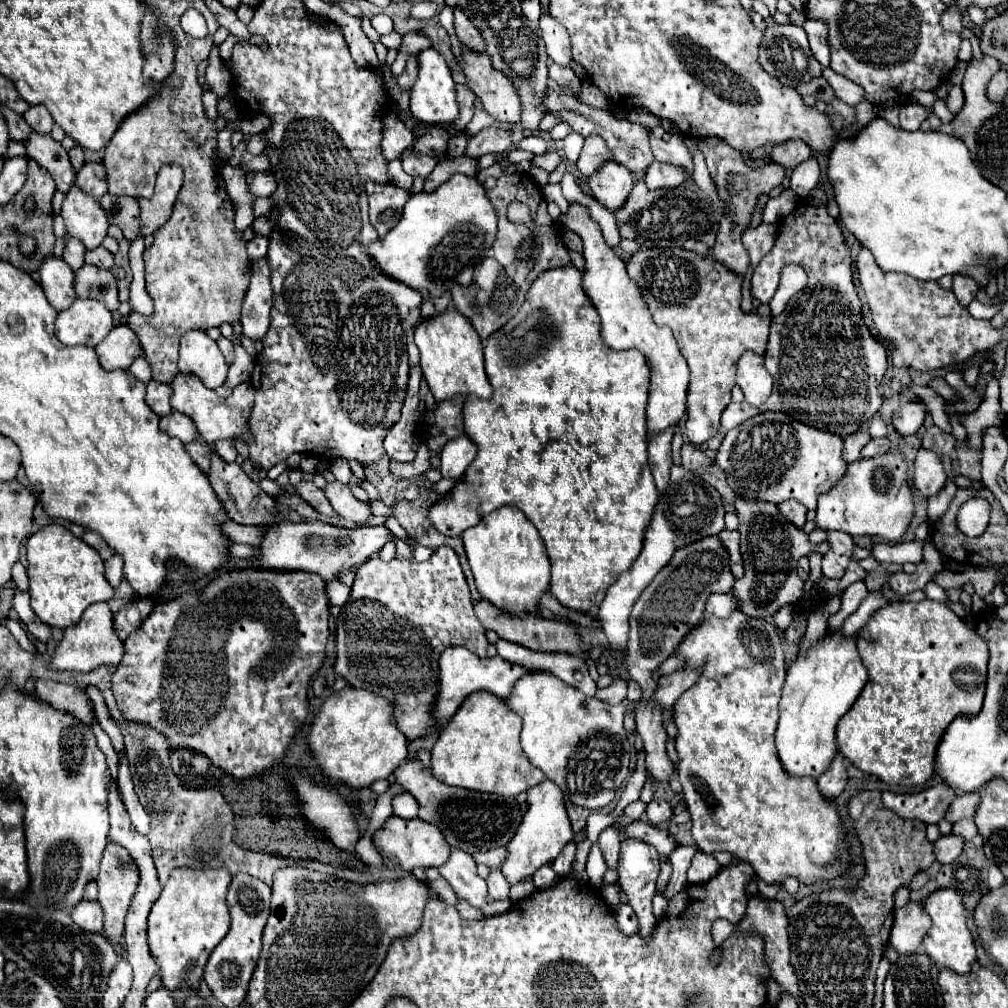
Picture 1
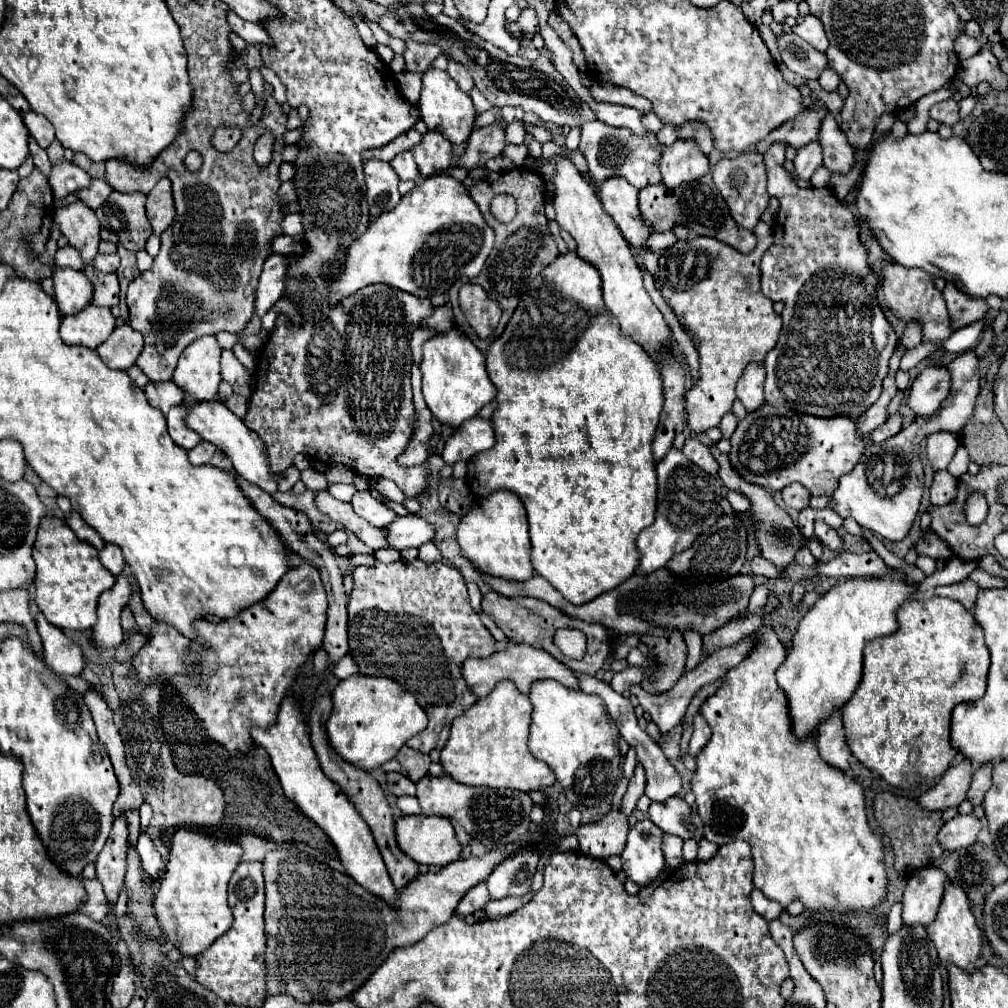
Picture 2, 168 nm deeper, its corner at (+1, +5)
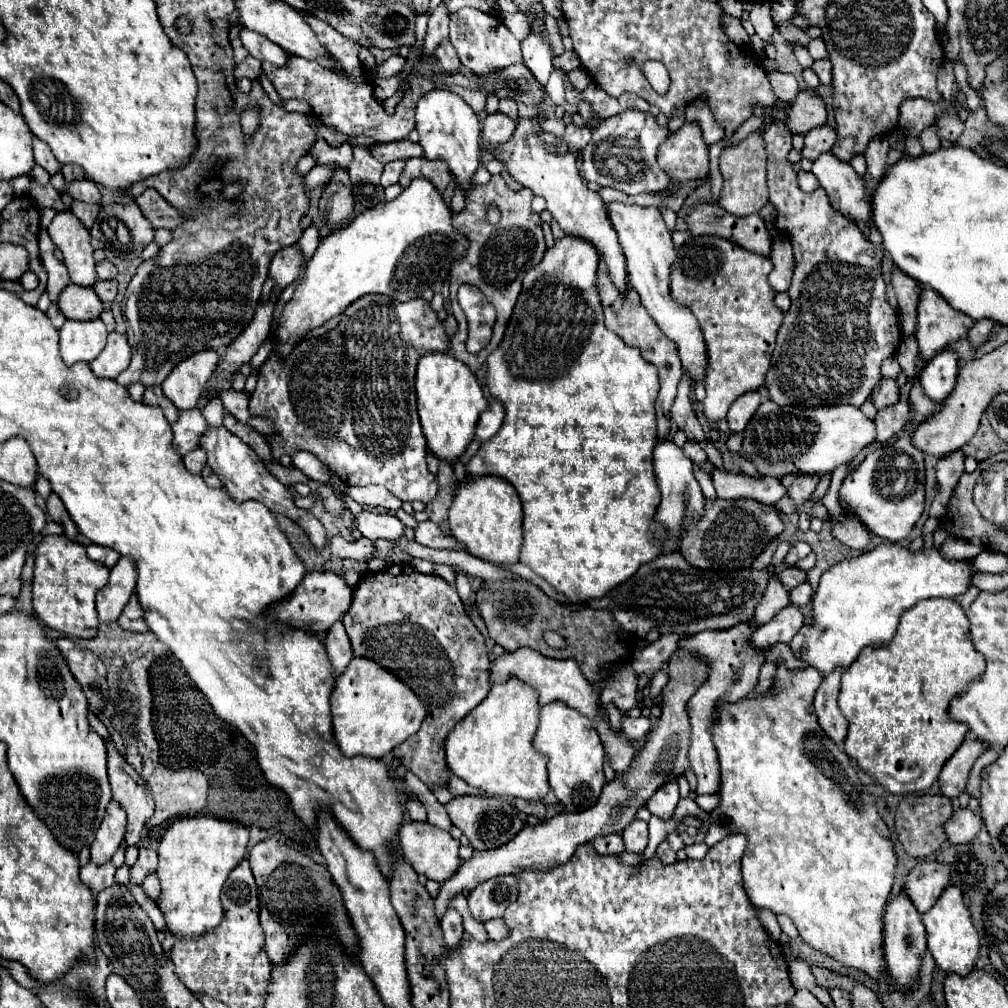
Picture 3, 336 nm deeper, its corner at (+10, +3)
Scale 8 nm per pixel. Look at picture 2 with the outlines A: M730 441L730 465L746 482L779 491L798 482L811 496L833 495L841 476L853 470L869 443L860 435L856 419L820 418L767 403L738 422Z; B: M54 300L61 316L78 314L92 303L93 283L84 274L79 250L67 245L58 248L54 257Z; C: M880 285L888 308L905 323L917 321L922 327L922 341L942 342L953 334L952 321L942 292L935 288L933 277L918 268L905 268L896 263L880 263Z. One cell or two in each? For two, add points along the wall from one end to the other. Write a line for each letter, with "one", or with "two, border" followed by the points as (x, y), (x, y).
A: one
B: two, border (54, 268), (70, 267), (83, 271)
C: one

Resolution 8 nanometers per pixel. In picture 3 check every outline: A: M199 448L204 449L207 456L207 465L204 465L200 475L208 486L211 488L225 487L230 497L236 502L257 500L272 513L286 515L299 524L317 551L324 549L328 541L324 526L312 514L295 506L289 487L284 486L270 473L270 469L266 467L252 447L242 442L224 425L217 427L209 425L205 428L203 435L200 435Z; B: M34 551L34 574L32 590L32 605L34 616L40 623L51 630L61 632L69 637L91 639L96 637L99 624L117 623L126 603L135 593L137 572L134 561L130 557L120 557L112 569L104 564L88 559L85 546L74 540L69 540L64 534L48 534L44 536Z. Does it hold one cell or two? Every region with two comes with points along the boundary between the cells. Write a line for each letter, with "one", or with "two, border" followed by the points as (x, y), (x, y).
A: two, border (207, 464), (219, 477), (223, 486)
B: two, border (109, 569), (107, 582), (96, 592), (94, 597), (94, 607), (99, 623)

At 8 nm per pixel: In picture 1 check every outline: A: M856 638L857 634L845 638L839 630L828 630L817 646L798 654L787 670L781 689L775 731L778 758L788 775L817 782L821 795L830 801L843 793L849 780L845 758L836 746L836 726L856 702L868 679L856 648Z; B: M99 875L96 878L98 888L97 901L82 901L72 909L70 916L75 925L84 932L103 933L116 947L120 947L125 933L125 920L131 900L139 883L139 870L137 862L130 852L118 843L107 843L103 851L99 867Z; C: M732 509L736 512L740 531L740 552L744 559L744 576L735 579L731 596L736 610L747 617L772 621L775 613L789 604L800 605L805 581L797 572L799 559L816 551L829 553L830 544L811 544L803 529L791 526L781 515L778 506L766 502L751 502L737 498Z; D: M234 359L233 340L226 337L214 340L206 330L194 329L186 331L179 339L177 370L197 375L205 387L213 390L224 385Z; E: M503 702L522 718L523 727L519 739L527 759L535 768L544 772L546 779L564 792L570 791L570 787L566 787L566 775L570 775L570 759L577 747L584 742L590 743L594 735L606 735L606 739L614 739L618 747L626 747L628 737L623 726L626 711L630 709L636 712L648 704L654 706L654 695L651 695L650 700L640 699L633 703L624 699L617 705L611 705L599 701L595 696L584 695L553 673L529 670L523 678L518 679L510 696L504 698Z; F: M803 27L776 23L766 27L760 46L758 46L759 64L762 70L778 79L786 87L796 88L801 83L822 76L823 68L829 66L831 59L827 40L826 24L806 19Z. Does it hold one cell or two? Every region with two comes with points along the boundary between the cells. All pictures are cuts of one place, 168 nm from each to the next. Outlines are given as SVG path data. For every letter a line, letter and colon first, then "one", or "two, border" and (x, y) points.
A: two, border (838, 751), (829, 766), (817, 781)
B: two, border (97, 899), (102, 911), (103, 932)
C: one
D: two, border (217, 340), (217, 347), (229, 365)
E: one
F: two, border (803, 27), (811, 53), (822, 68)

